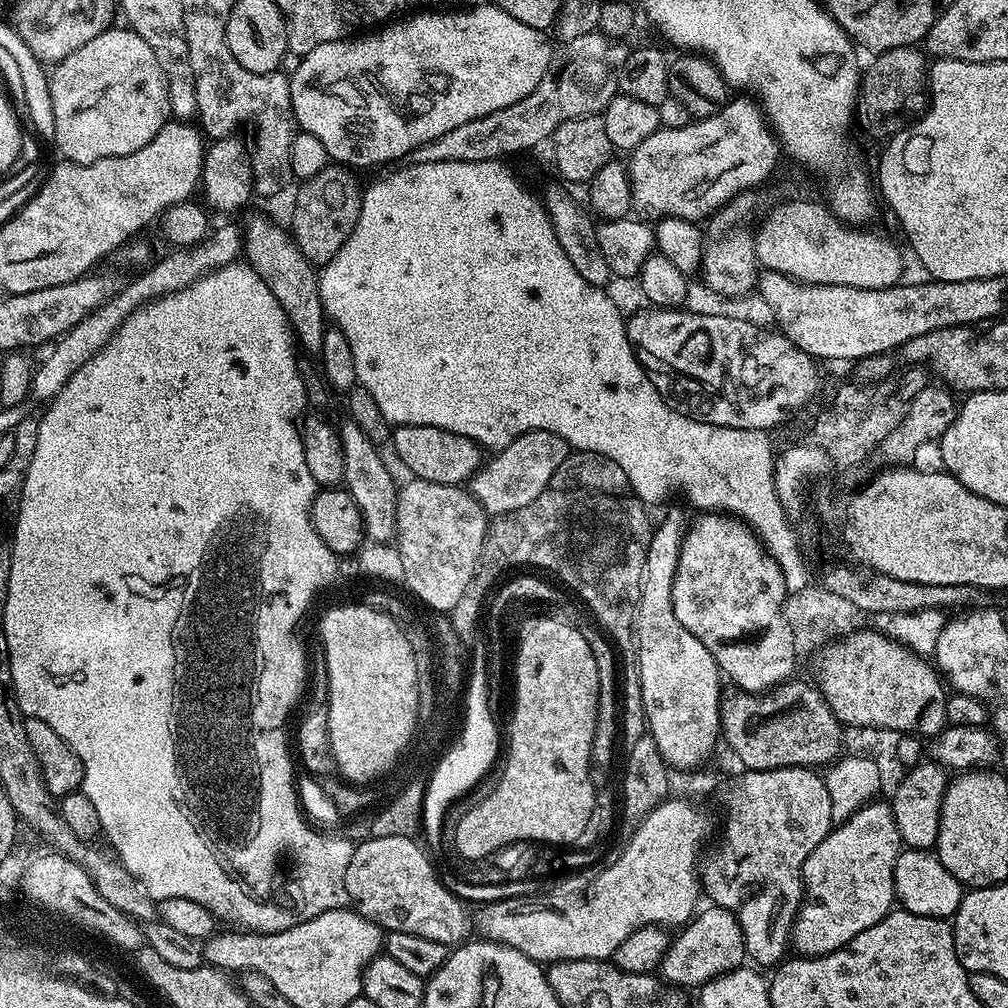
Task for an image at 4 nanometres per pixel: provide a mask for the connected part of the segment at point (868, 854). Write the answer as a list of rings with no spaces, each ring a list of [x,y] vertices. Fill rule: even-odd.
[[[869,802],[857,810],[844,823],[837,823],[822,842],[812,844],[804,860],[804,892],[808,901],[795,913],[790,933],[790,944],[797,948],[801,957],[825,956],[849,944],[855,936],[862,934],[874,922],[893,911],[896,900],[894,866],[902,851],[898,826],[887,803]]]

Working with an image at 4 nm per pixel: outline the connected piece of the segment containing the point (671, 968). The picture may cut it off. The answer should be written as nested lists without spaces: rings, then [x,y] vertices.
[[[719,906],[701,907],[687,924],[679,929],[680,937],[671,941],[668,953],[660,962],[659,975],[681,989],[693,990],[708,984],[745,963],[744,935],[735,911]]]

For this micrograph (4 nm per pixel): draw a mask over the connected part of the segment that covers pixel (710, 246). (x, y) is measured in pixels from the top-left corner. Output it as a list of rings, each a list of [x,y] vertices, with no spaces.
[[[751,191],[739,192],[733,200],[713,212],[706,221],[702,277],[723,298],[747,296],[758,284],[754,241],[754,223],[758,215],[756,216],[756,208],[752,205],[752,196]]]

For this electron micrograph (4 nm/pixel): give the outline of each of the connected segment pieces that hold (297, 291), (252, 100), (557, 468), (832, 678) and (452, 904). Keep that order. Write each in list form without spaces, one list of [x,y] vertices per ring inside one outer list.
[[[252,216],[245,224],[243,222],[242,239],[243,259],[255,270],[258,278],[262,282],[266,282],[270,294],[274,294],[274,298],[278,298],[278,306],[282,306],[299,347],[301,349],[303,349],[302,347],[309,348],[312,354],[319,353],[322,346],[322,338],[326,331],[326,317],[324,315],[324,307],[320,302],[320,279],[312,261],[304,257],[300,247],[292,239],[289,229],[285,225],[283,228],[282,225],[275,224],[268,216]]]
[[[241,64],[236,67],[236,124],[253,120],[258,128],[256,148],[252,152],[253,193],[259,196],[276,196],[282,193],[294,177],[290,166],[290,147],[297,134],[298,125],[290,97],[290,78],[283,72],[258,74],[246,70]]]
[[[534,430],[514,438],[510,446],[499,449],[492,461],[485,463],[470,481],[470,491],[489,517],[495,518],[510,510],[519,510],[534,502],[538,494],[548,491],[552,480],[563,469],[570,455],[567,442],[558,434],[546,430]]]
[[[861,630],[837,639],[831,646],[819,649],[816,660],[816,680],[828,708],[841,725],[852,728],[888,729],[901,734],[919,734],[924,738],[936,736],[946,727],[946,704],[948,696],[945,681],[939,671],[925,657],[912,652],[891,635]]]
[[[372,836],[367,839],[353,847],[350,866],[346,866],[344,885],[351,907],[388,932],[418,934],[418,938],[434,938],[449,946],[459,945],[467,937],[464,935],[467,934],[468,928],[470,932],[469,913],[468,916],[464,913],[465,905],[460,897],[452,893],[451,887],[436,877],[427,854],[415,844],[417,841],[410,836],[398,838]]]

